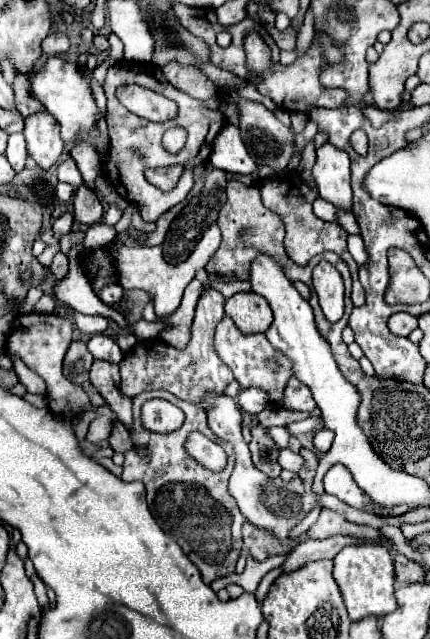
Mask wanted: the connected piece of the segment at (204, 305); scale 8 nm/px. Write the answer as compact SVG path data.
M206 287L200 295L200 301L198 301L198 307L196 307L196 317L194 317L194 323L192 323L192 339L188 343L188 347L184 351L176 351L172 349L170 345L166 343L160 343L162 339L150 339L148 343L146 341L140 341L136 347L134 347L131 353L127 353L124 359L119 363L119 369L121 374L120 390L124 395L133 398L143 391L150 391L150 389L163 389L170 391L172 395L178 395L180 399L186 399L190 403L196 403L200 405L200 397L208 391L216 391L216 393L224 393L224 387L234 379L232 377L232 371L228 369L228 365L224 365L214 349L212 349L212 339L214 339L214 327L218 325L218 321L224 317L224 297L220 291L212 289L212 287Z

